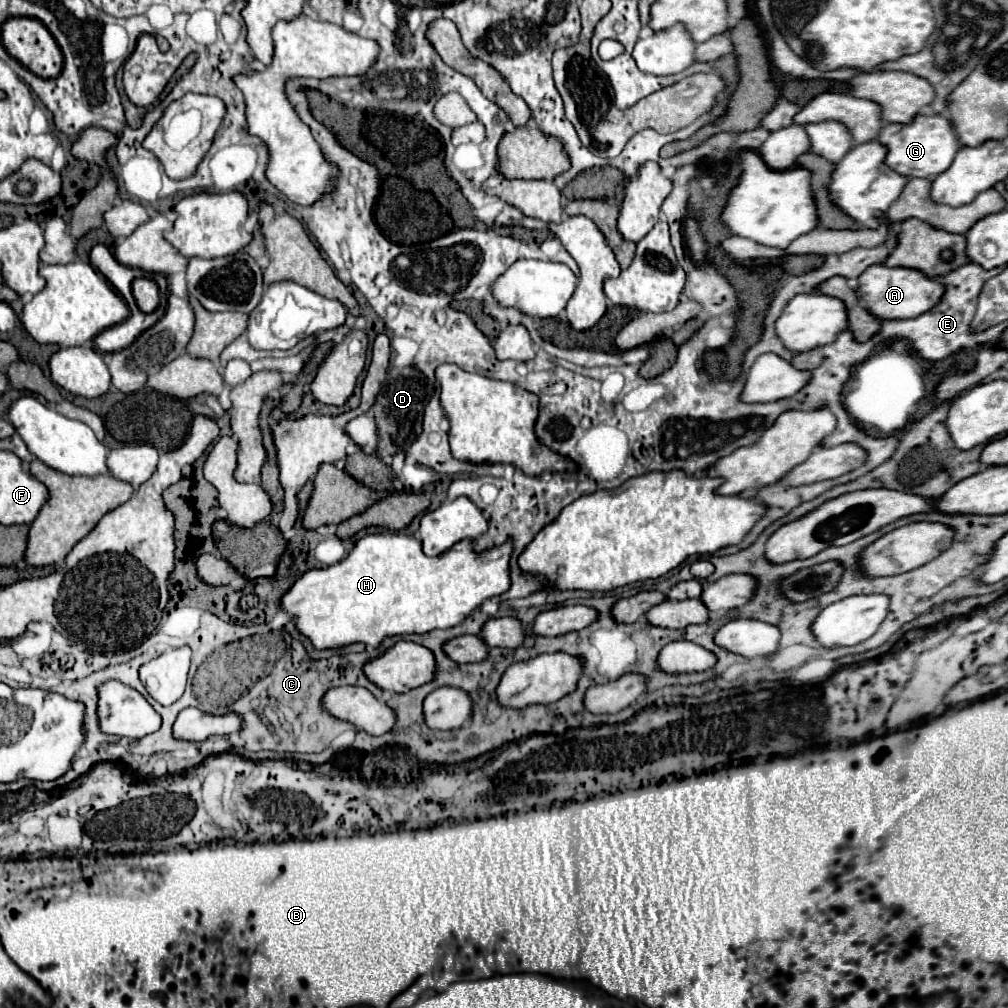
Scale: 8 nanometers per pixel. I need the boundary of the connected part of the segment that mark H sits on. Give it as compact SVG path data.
M405 533L365 535L365 537L361 537L361 539L355 543L353 551L351 551L343 561L339 561L337 565L331 565L331 567L327 567L327 569L311 569L311 571L307 571L301 579L297 579L297 583L283 595L281 607L283 607L287 613L293 613L293 615L295 615L295 625L297 625L297 629L299 629L305 637L309 637L311 643L313 643L317 649L331 649L331 647L341 647L341 645L349 645L349 643L365 643L365 645L377 647L385 637L405 635L405 633L429 633L429 631L433 631L433 629L455 627L455 625L459 625L463 619L467 619L475 609L479 609L483 601L505 593L505 591L511 587L511 571L509 571L511 553L513 553L513 541L511 541L511 539L507 539L505 543L497 545L497 547L485 549L485 551L481 551L481 553L475 551L473 541L461 541L461 543L457 543L455 547L451 547L447 553L441 553L439 557L427 557L427 555L423 553L421 541L419 541L417 537L411 537L411 535L405 535Z

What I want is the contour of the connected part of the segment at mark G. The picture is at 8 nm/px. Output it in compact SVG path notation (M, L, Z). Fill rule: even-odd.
M915 115L913 121L907 125L899 125L899 123L883 125L883 129L879 131L877 143L881 143L887 149L885 165L909 179L911 177L925 177L925 179L937 177L951 165L957 149L961 147L953 125L941 115Z

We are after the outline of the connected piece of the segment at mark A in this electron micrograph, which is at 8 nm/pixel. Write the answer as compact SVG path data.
M871 265L859 275L859 297L865 309L877 319L913 319L939 303L945 289L935 279L915 269L895 269L887 265Z

